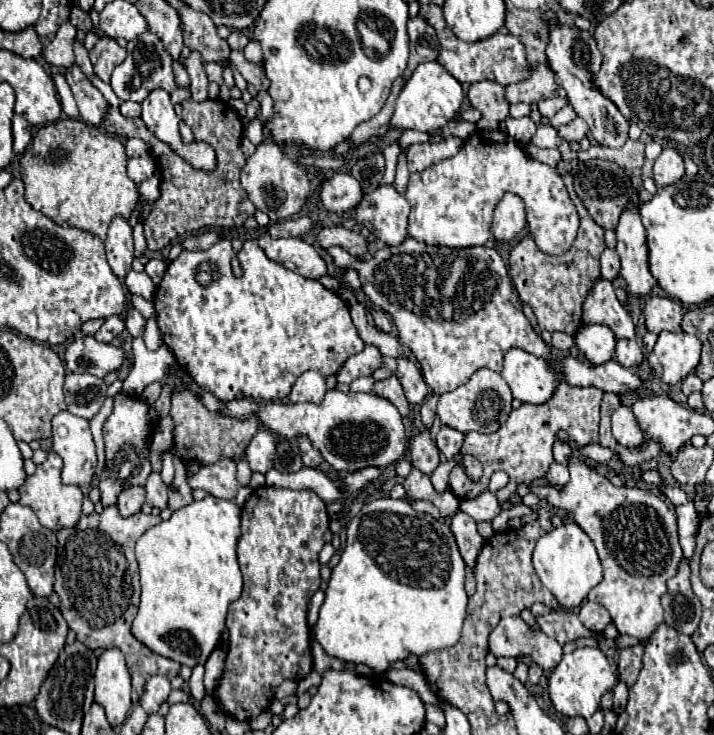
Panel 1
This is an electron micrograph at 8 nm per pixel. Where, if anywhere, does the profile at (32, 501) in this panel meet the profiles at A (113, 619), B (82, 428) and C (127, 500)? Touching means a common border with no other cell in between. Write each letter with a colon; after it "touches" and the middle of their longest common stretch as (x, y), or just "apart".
A: touches (71, 526)
B: touches (61, 470)
C: apart

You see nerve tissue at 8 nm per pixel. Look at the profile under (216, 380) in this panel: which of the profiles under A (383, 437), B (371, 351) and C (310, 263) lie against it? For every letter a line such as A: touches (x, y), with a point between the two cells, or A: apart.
A: touches (252, 398)
B: touches (348, 358)
C: touches (282, 264)

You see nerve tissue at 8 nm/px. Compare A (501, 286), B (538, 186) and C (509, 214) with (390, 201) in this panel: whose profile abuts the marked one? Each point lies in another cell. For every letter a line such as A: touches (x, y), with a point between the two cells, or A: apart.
A: touches (397, 244)
B: touches (408, 215)
C: apart

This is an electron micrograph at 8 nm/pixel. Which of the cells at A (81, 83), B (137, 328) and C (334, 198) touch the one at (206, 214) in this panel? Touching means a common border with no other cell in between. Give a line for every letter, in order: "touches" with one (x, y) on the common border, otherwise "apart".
A: touches (104, 115)
B: apart
C: apart

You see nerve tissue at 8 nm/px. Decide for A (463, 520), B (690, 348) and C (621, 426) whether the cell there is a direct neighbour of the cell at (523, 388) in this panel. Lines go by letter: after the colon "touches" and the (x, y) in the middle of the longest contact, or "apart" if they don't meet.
A: apart
B: apart
C: apart

